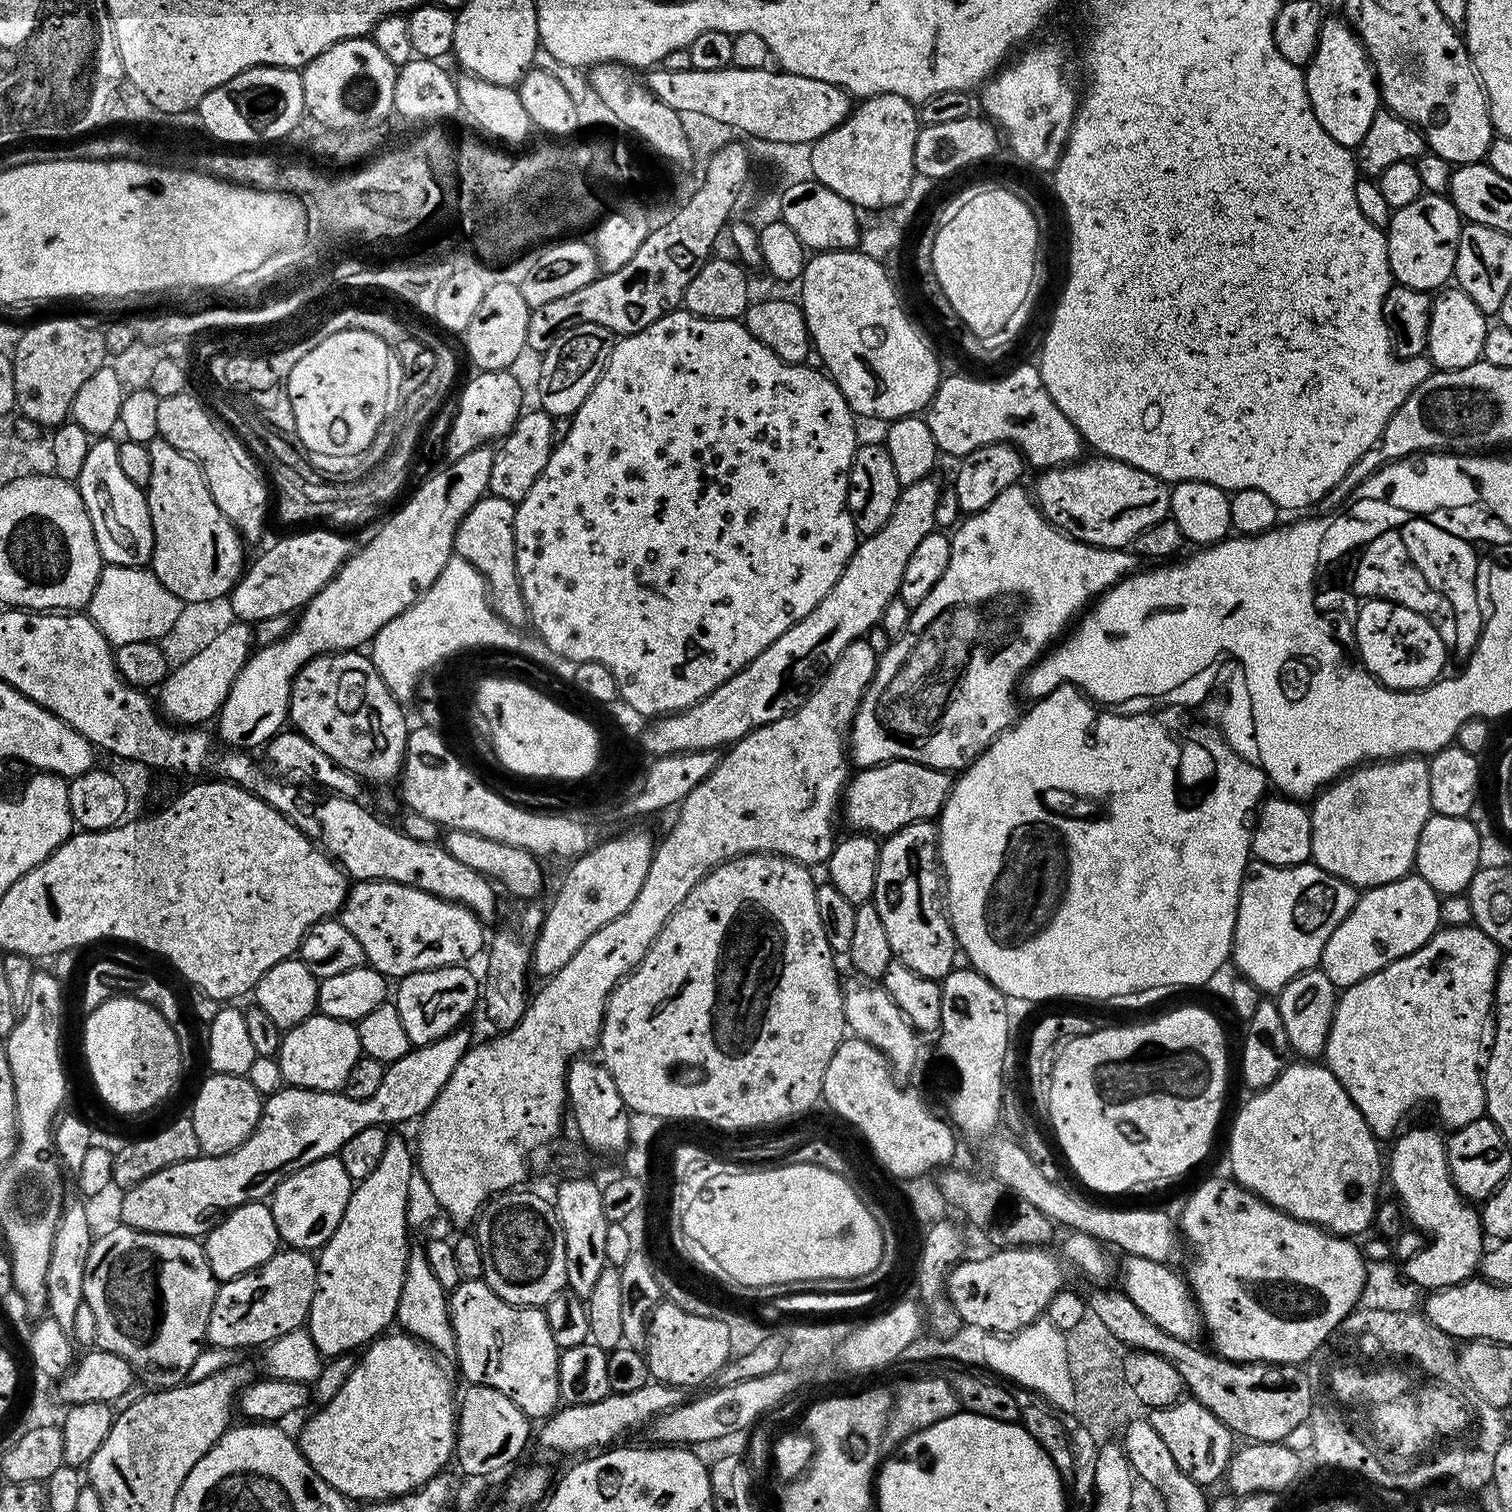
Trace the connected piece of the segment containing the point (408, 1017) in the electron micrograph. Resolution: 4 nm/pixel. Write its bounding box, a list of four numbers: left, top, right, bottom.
[394,964,482,1046]

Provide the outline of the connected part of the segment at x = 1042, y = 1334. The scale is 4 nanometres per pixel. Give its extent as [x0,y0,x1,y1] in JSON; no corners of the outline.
[996,1318,1075,1408]

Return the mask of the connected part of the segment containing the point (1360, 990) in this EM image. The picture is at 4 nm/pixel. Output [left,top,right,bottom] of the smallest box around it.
[1322,926,1502,1138]

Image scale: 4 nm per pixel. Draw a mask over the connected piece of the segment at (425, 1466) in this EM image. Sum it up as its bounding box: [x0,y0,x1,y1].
[298,1334,458,1502]

